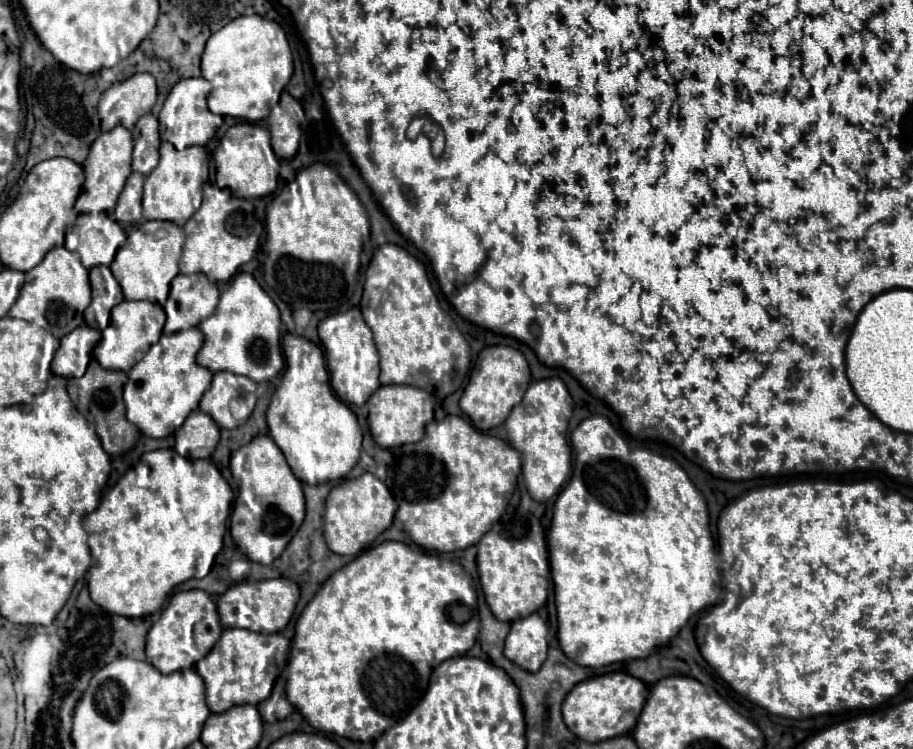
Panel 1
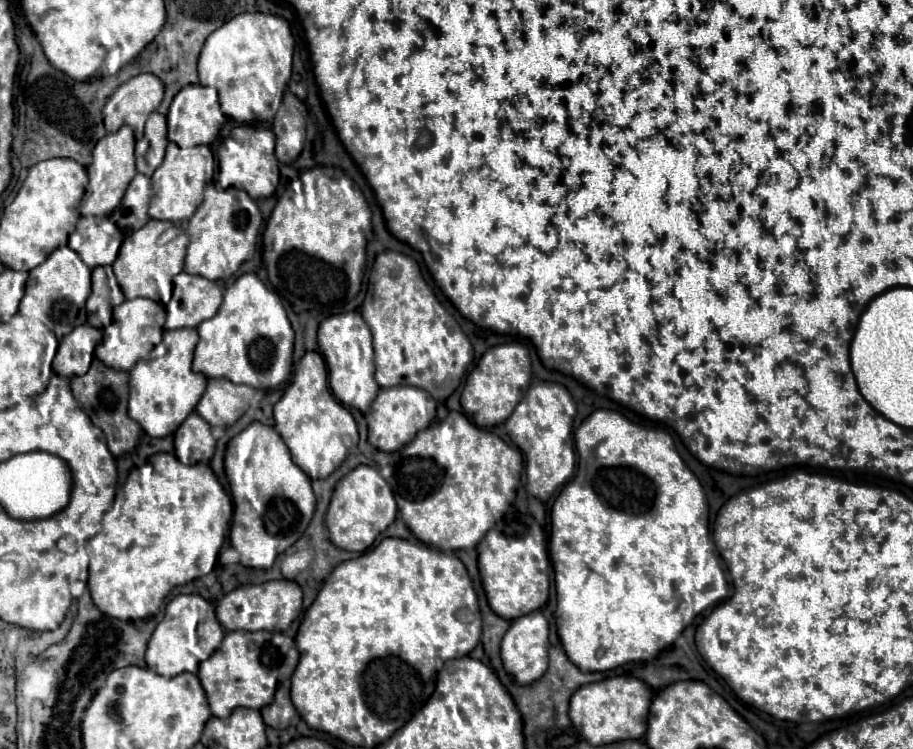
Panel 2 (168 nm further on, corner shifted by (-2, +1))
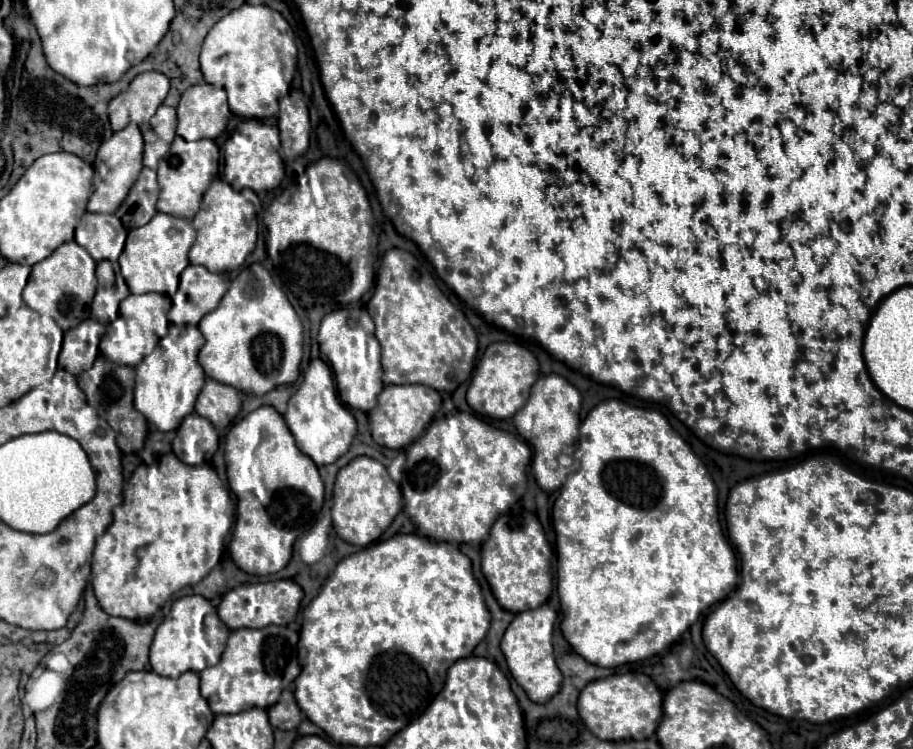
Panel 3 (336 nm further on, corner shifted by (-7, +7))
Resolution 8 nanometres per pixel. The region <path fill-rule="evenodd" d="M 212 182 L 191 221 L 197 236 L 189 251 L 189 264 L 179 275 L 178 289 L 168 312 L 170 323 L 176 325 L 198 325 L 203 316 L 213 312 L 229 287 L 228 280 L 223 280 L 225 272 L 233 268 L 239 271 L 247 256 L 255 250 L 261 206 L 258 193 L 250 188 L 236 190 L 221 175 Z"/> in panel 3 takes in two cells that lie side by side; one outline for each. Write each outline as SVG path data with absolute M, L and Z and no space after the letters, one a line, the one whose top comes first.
M219 175L217 180L212 181L211 188L204 194L203 200L200 204L199 211L191 221L191 225L196 231L196 239L193 246L190 248L188 259L191 265L205 266L209 272L220 273L227 275L227 270L239 271L244 265L244 262L255 250L257 233L258 233L258 212L260 210L261 202L258 193L250 188L242 188L236 190Z
M189 263L179 275L178 289L172 297L168 312L170 323L198 325L227 293L229 282L223 278L223 274L209 272L205 266Z

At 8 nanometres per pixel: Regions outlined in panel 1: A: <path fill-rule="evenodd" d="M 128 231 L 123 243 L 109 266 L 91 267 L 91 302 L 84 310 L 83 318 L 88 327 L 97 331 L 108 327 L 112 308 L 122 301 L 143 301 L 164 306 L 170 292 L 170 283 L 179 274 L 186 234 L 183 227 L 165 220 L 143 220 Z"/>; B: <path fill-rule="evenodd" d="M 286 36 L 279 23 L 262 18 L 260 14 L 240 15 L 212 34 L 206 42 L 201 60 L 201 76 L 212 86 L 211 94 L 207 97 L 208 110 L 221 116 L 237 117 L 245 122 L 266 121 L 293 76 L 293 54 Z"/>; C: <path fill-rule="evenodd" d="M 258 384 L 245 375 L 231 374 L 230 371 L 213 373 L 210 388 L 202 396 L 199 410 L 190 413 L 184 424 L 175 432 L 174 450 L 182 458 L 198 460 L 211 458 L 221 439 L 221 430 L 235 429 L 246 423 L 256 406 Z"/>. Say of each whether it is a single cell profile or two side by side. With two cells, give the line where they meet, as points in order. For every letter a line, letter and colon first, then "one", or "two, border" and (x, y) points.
A: two, border (109, 266), (112, 276), (118, 283), (122, 296), (125, 299)
B: one
C: two, border (199, 410), (205, 412), (221, 429)

